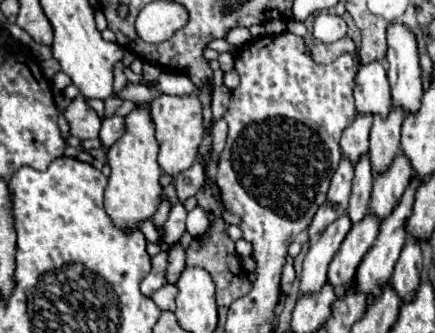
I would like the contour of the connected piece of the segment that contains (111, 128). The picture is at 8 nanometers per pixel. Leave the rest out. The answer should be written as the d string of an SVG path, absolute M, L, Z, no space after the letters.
M114 114L114 116L102 120L102 130L100 130L102 146L110 148L122 134L124 134L124 116Z

